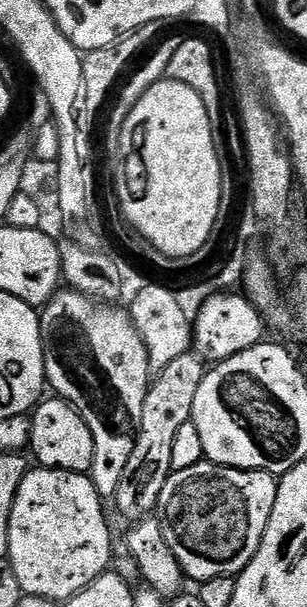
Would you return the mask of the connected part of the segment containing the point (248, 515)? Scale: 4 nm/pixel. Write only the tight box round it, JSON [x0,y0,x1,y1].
[158,461,277,581]

